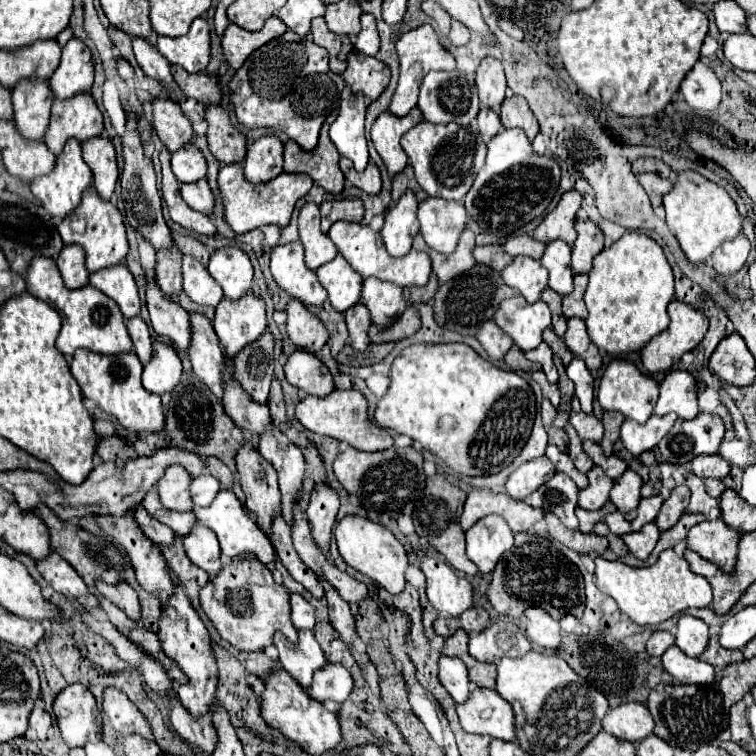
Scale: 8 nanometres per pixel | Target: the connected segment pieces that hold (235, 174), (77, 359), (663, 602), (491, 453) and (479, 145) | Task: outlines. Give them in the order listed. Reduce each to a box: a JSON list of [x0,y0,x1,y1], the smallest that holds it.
[[218,164,312,234],[72,350,164,434],[594,550,712,624],[374,344,536,474],[402,120,486,200]]

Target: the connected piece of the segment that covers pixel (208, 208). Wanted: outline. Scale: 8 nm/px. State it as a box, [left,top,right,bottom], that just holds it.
[180,180,214,214]

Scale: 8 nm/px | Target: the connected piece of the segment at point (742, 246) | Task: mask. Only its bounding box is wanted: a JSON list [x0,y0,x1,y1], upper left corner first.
[712,234,750,276]

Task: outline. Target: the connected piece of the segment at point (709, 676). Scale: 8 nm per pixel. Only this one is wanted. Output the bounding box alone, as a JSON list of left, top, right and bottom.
[662,646,716,684]

